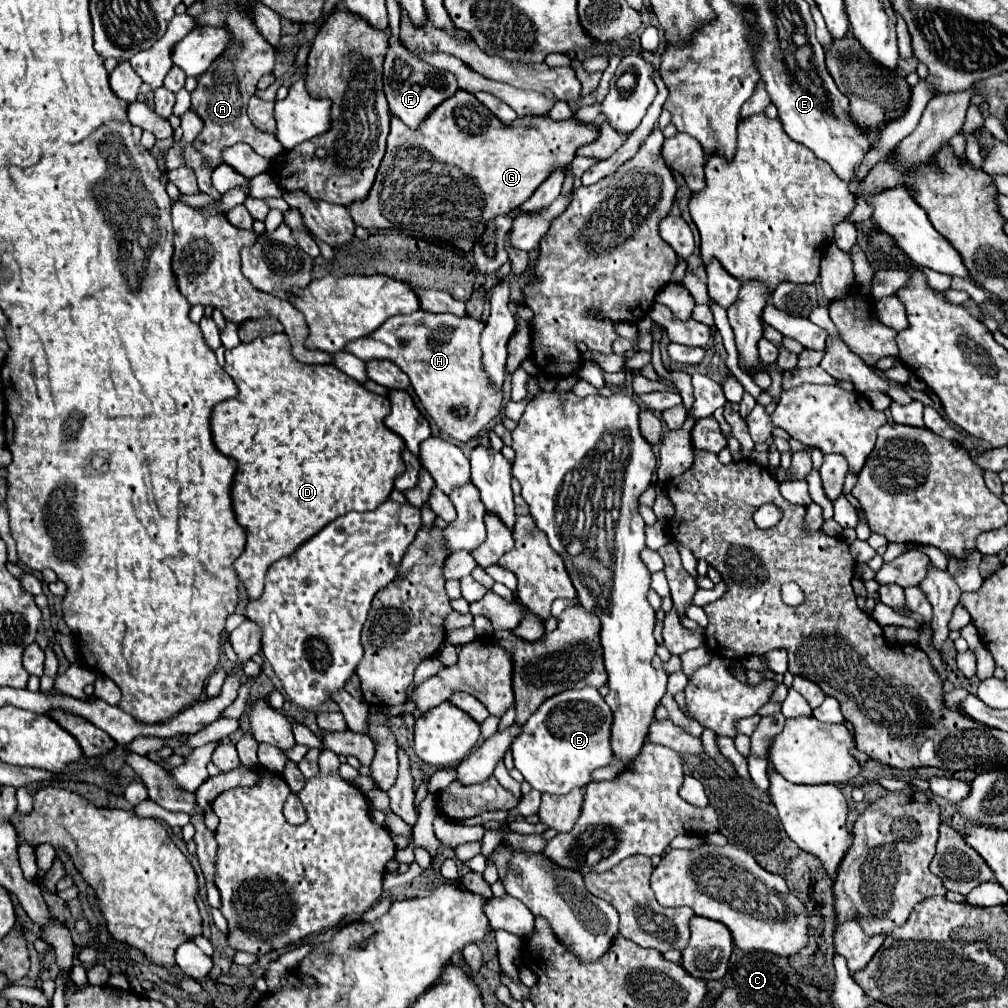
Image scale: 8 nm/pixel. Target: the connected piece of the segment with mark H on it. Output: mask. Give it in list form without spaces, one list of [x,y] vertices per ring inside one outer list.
[[[414,311],[410,315],[388,317],[372,335],[348,343],[346,351],[362,361],[394,361],[410,377],[418,399],[440,431],[466,443],[488,427],[488,423],[502,411],[502,393],[490,385],[482,365],[482,329],[484,323],[468,315],[456,317],[446,313]]]

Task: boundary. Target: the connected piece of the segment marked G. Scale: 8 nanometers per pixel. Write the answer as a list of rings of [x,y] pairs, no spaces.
[[[458,91],[452,99],[446,99],[436,111],[432,111],[432,115],[420,125],[420,131],[408,131],[400,119],[392,117],[388,147],[378,177],[368,197],[364,201],[354,201],[348,211],[356,225],[376,229],[400,227],[400,231],[420,235],[420,239],[428,239],[428,243],[468,253],[484,233],[488,219],[506,215],[524,203],[544,179],[554,171],[564,169],[574,159],[576,149],[592,143],[596,135],[598,125],[584,125],[574,117],[562,121],[552,121],[550,117],[518,117],[514,123],[504,125],[472,93]]]

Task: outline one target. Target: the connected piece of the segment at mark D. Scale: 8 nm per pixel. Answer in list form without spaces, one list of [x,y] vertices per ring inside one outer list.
[[[284,333],[258,337],[250,343],[240,343],[238,347],[226,351],[224,371],[234,379],[234,383],[238,387],[238,395],[234,399],[228,399],[228,401],[214,407],[212,419],[210,419],[210,431],[212,431],[212,441],[214,441],[216,449],[226,457],[236,459],[236,463],[238,463],[236,473],[234,473],[234,481],[232,481],[232,489],[230,489],[230,497],[232,497],[232,509],[234,509],[236,521],[246,531],[248,541],[246,541],[244,553],[236,559],[234,569],[236,569],[240,581],[244,583],[250,599],[258,599],[262,595],[266,571],[274,561],[278,561],[280,557],[292,555],[292,551],[296,551],[302,543],[312,539],[320,529],[324,529],[336,517],[340,517],[348,511],[372,511],[388,499],[390,491],[394,489],[396,475],[400,471],[404,471],[404,463],[400,459],[400,451],[404,449],[404,441],[384,425],[384,417],[390,413],[390,401],[386,397],[366,391],[358,381],[354,381],[352,377],[348,377],[346,373],[336,369],[334,365],[304,365],[304,363],[298,363],[296,359],[292,359],[292,353],[290,353],[290,347],[288,347],[288,337]]]

